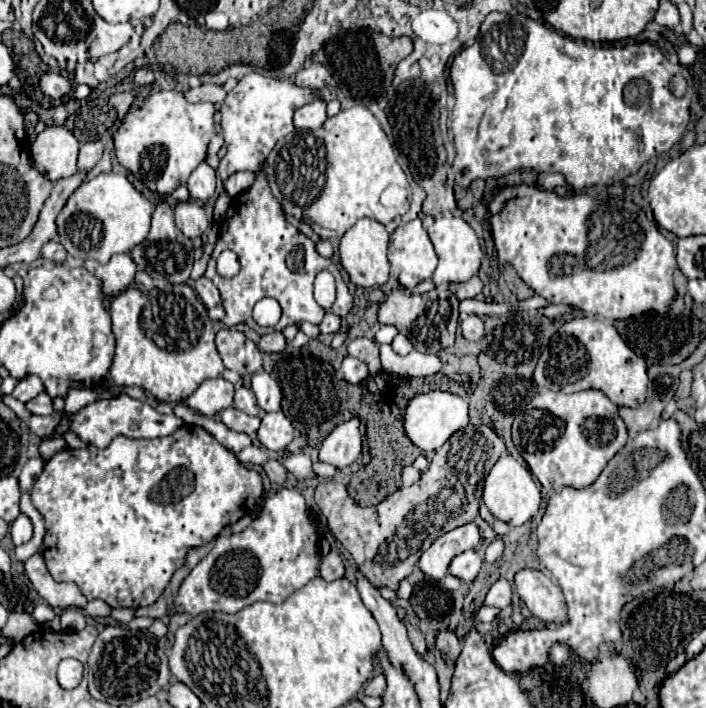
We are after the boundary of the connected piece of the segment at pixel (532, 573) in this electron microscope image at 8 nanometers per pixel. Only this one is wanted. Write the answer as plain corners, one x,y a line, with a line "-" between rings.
521,570
515,576
515,586
533,616
541,618
549,626
567,622
567,602
549,574
539,570

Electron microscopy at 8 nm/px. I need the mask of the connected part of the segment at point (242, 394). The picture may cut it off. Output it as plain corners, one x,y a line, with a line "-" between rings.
237,386
235,390
235,400
233,400
233,406
249,416
257,416
259,414
259,406
255,402
255,394
249,386

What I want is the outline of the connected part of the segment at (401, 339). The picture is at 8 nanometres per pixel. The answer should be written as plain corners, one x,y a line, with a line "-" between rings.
397,334
397,336
395,336
395,340
391,342
391,346
393,346
393,350
395,350
397,354
401,354
401,356
407,356
407,354
413,350
411,342
409,342
403,334

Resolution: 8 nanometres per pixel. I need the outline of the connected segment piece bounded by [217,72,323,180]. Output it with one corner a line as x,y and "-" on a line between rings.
257,72
245,74
237,86
227,94
227,98
221,104
221,132
225,138
223,148
227,150
225,156
221,158
221,164
217,168
217,174
221,180
227,176
249,170
249,172
259,172
261,164
265,162
267,154
273,150
277,140
287,136
293,128
293,112
301,108
303,104
309,104
313,100
323,100
319,90
311,88
299,88
291,78
277,80
277,78
267,78

